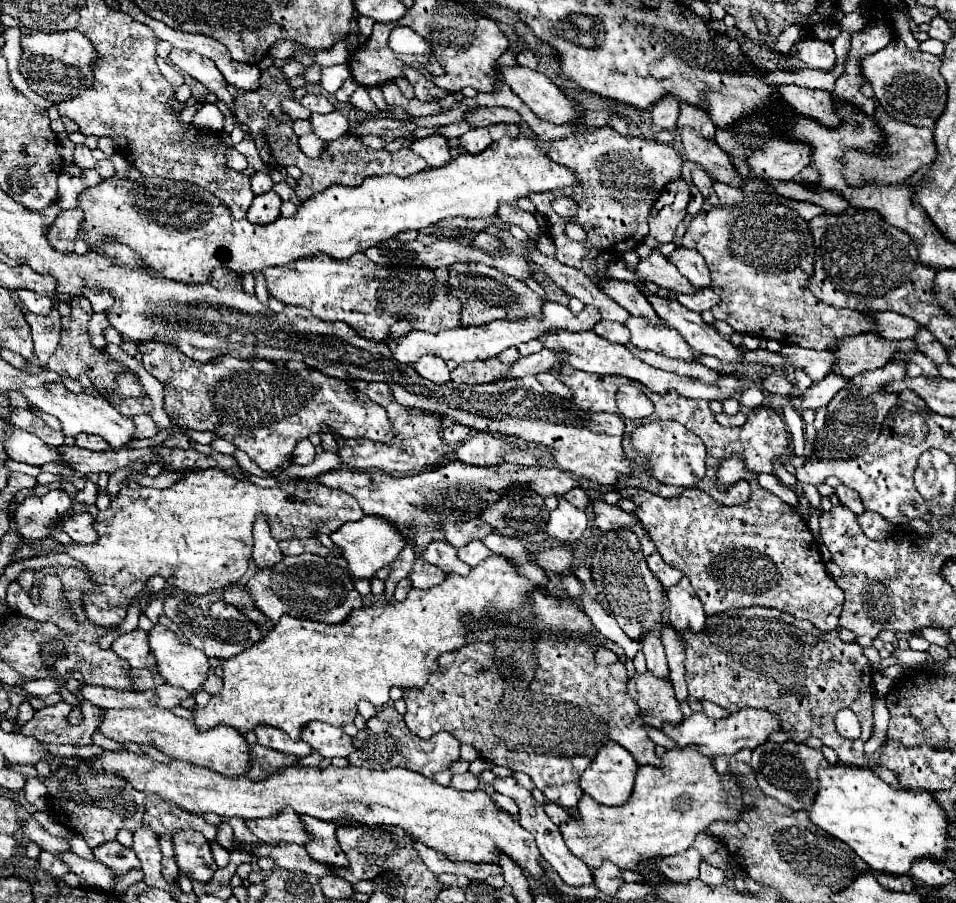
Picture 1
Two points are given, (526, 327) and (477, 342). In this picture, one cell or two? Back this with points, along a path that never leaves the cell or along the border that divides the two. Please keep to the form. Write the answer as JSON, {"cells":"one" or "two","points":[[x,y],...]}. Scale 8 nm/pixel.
{"cells":"one","points":[[502,332]]}

